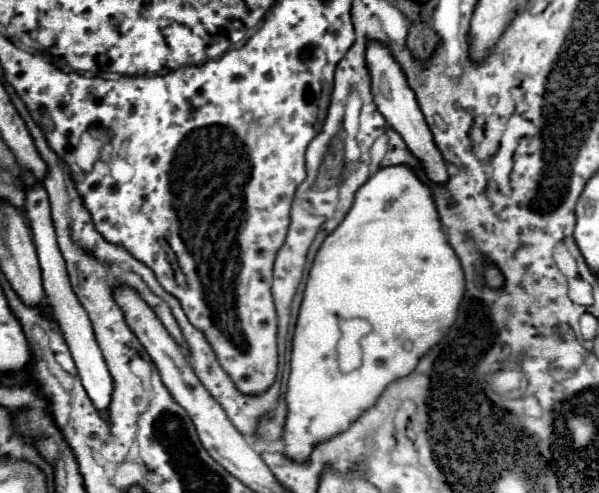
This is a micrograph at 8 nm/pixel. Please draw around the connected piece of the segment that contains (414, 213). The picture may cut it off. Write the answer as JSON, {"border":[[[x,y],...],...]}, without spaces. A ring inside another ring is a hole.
{"border":[[[405,165],[377,169],[357,191],[347,217],[323,241],[307,279],[293,335],[291,373],[285,393],[287,421],[281,437],[285,443],[283,455],[291,457],[291,461],[309,461],[311,449],[319,441],[329,441],[343,433],[351,421],[357,421],[375,405],[391,381],[407,377],[419,363],[419,357],[429,353],[447,335],[447,329],[455,323],[463,293],[463,271],[441,231],[431,189]]]}

